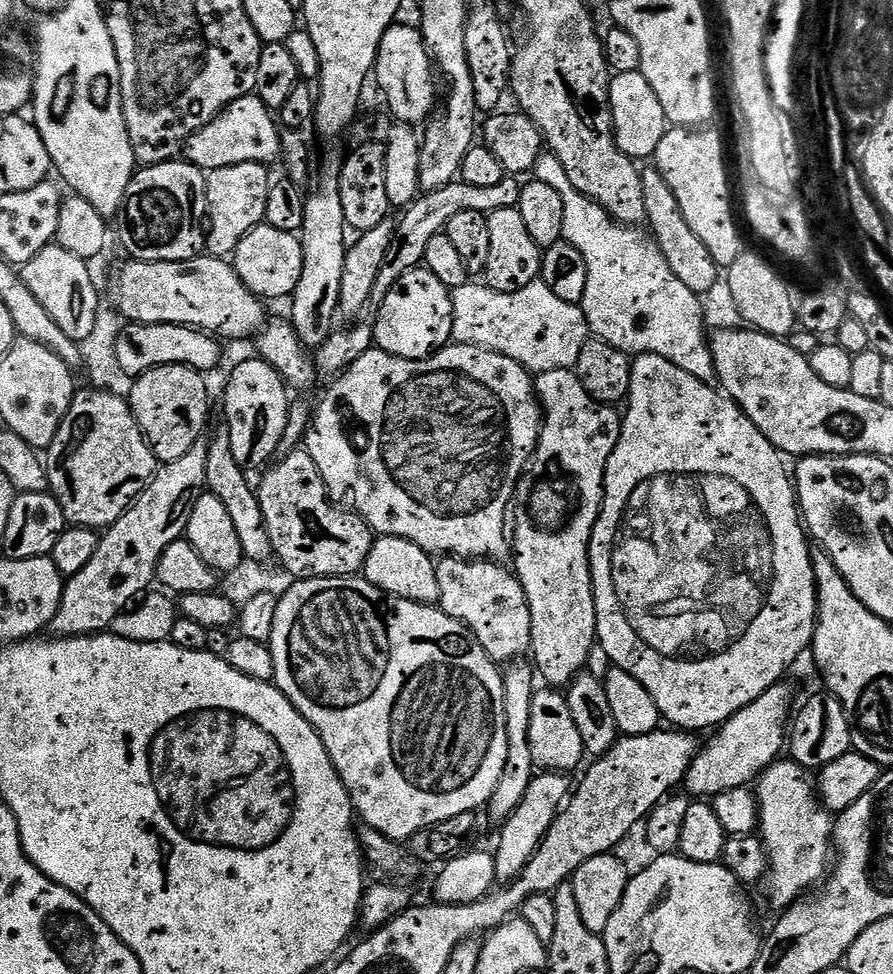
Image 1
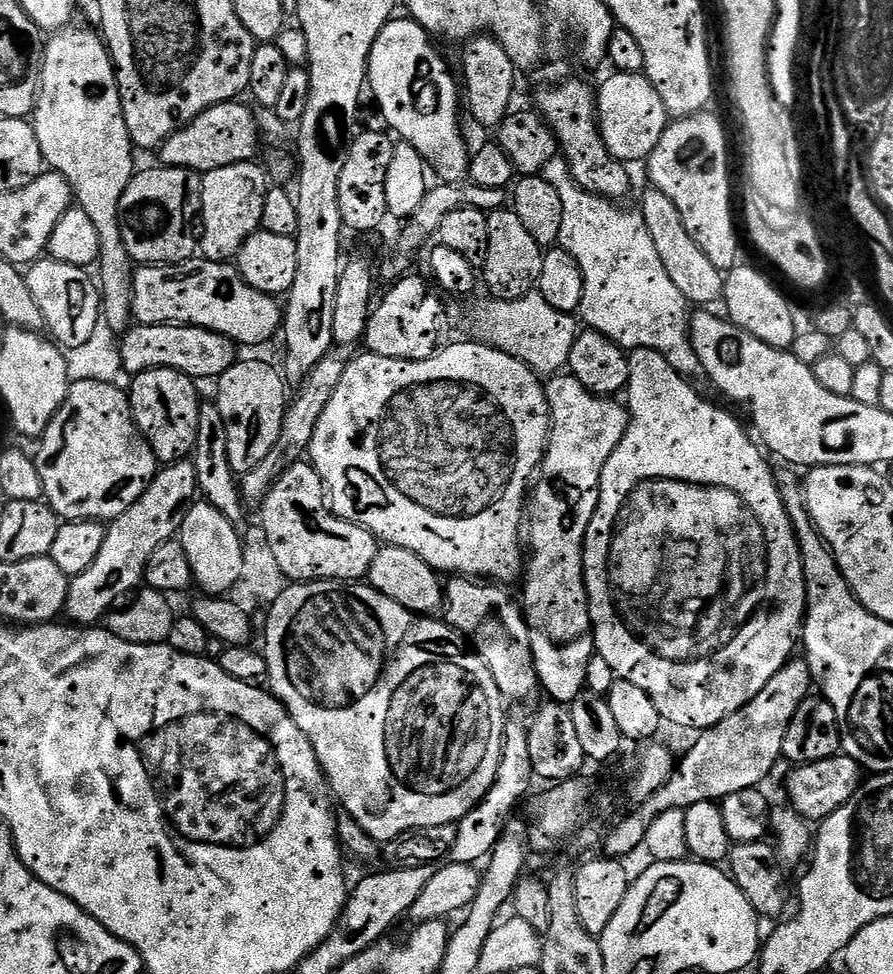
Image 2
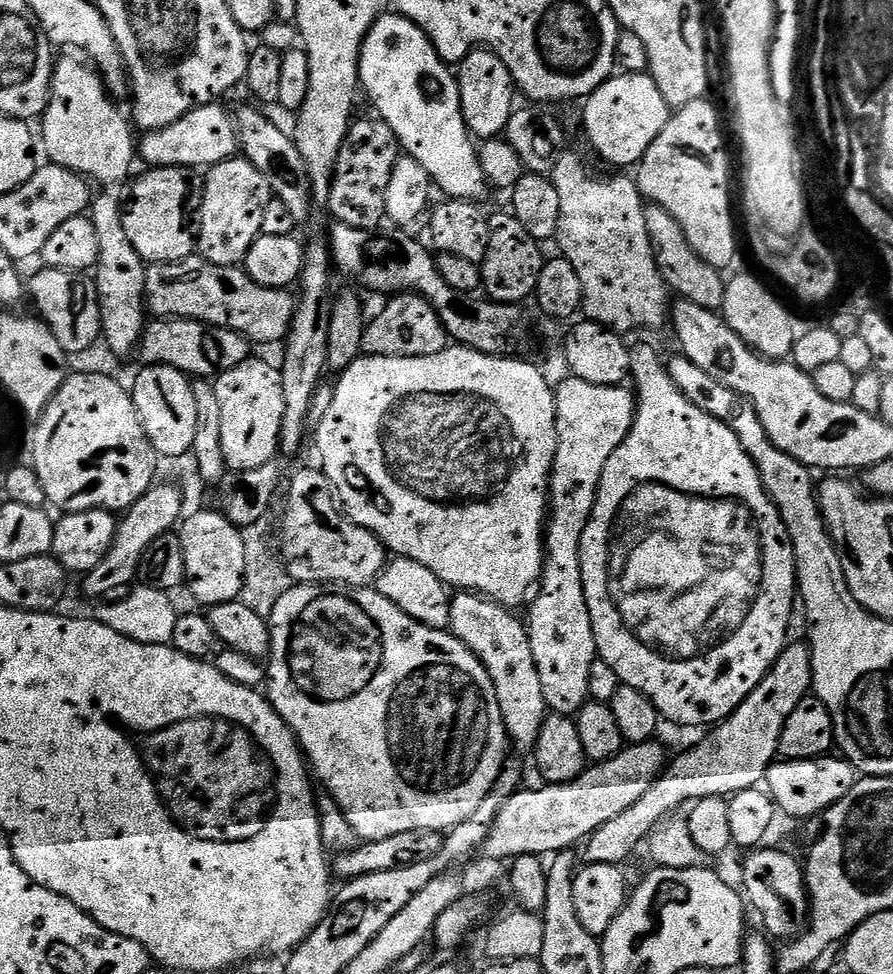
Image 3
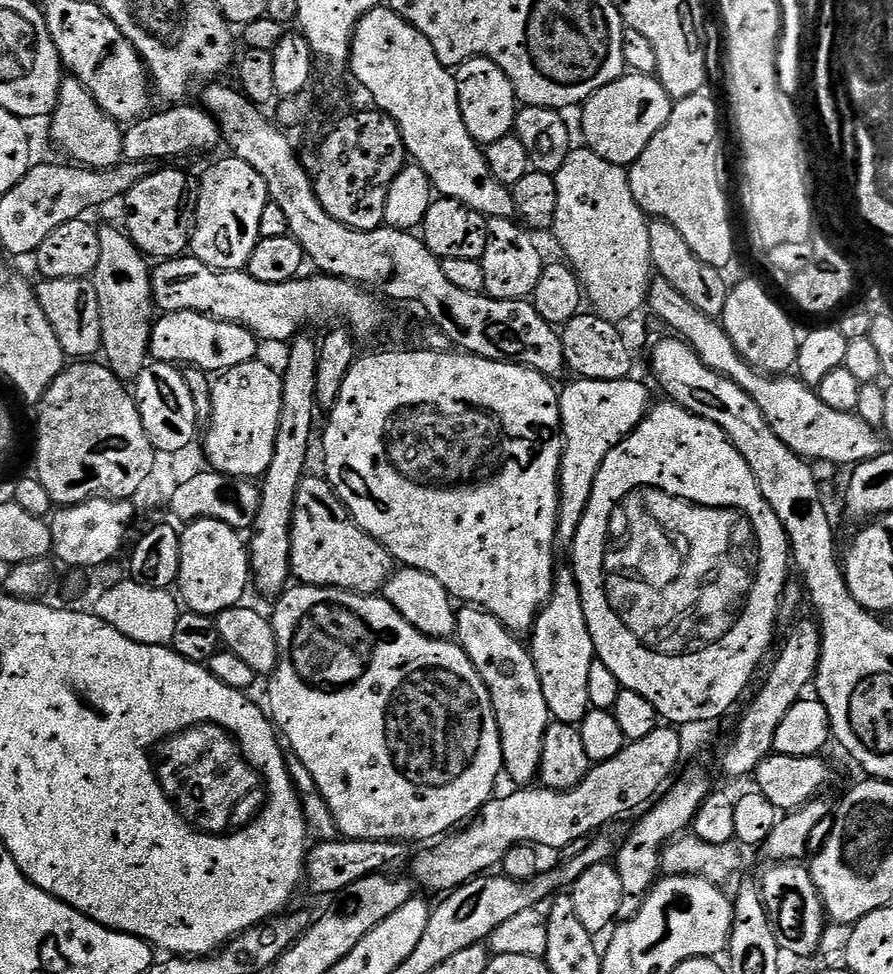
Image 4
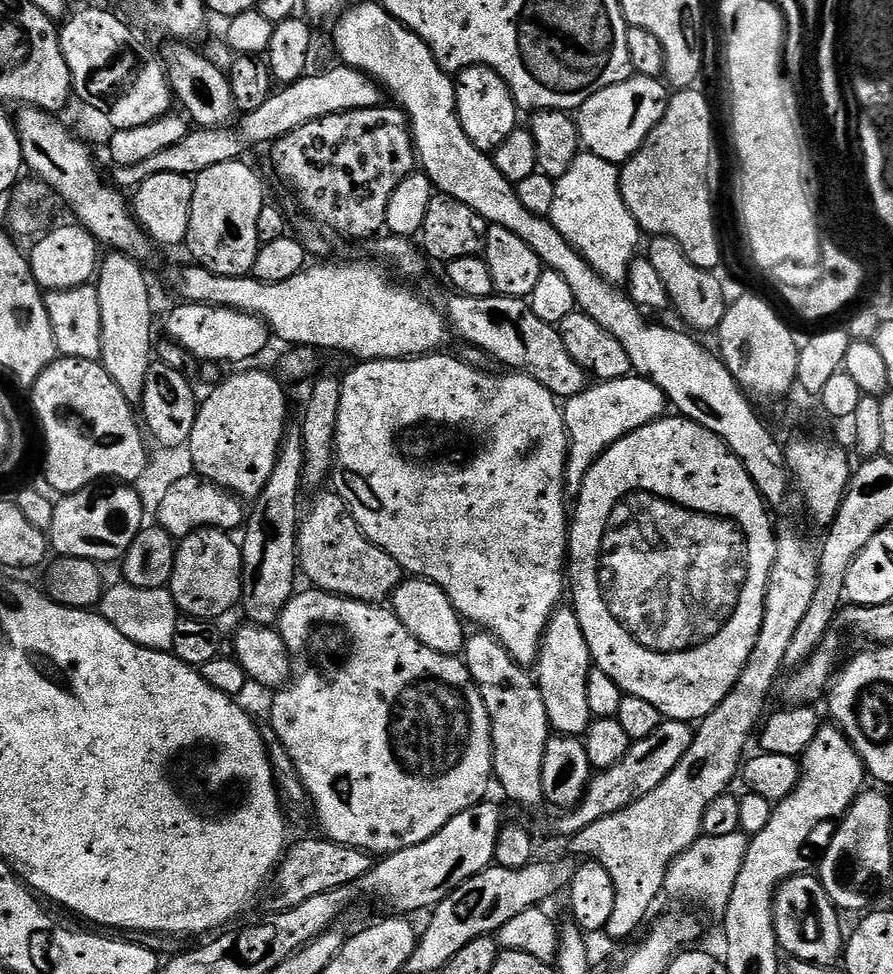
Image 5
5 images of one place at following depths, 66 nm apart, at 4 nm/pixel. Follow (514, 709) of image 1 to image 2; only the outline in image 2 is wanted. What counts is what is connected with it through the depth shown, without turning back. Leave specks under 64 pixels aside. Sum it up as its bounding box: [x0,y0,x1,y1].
[447,716,536,865]

